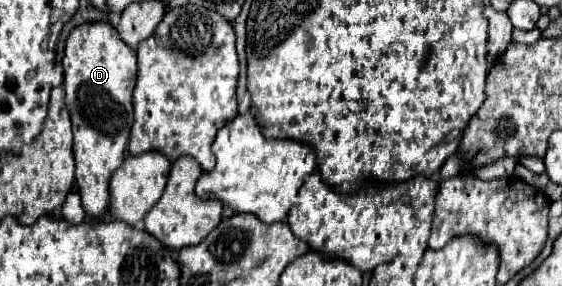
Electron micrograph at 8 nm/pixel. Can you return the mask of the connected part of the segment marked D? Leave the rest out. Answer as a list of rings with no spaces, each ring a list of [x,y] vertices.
[[[103,21],[83,23],[71,29],[67,43],[65,43],[65,55],[63,55],[63,75],[65,75],[65,103],[71,113],[73,121],[73,157],[77,163],[75,179],[79,187],[79,195],[83,201],[83,209],[89,217],[101,217],[109,211],[109,179],[111,173],[123,163],[129,131],[133,125],[133,105],[131,105],[131,93],[137,79],[137,57],[133,49],[127,49],[119,33]]]

